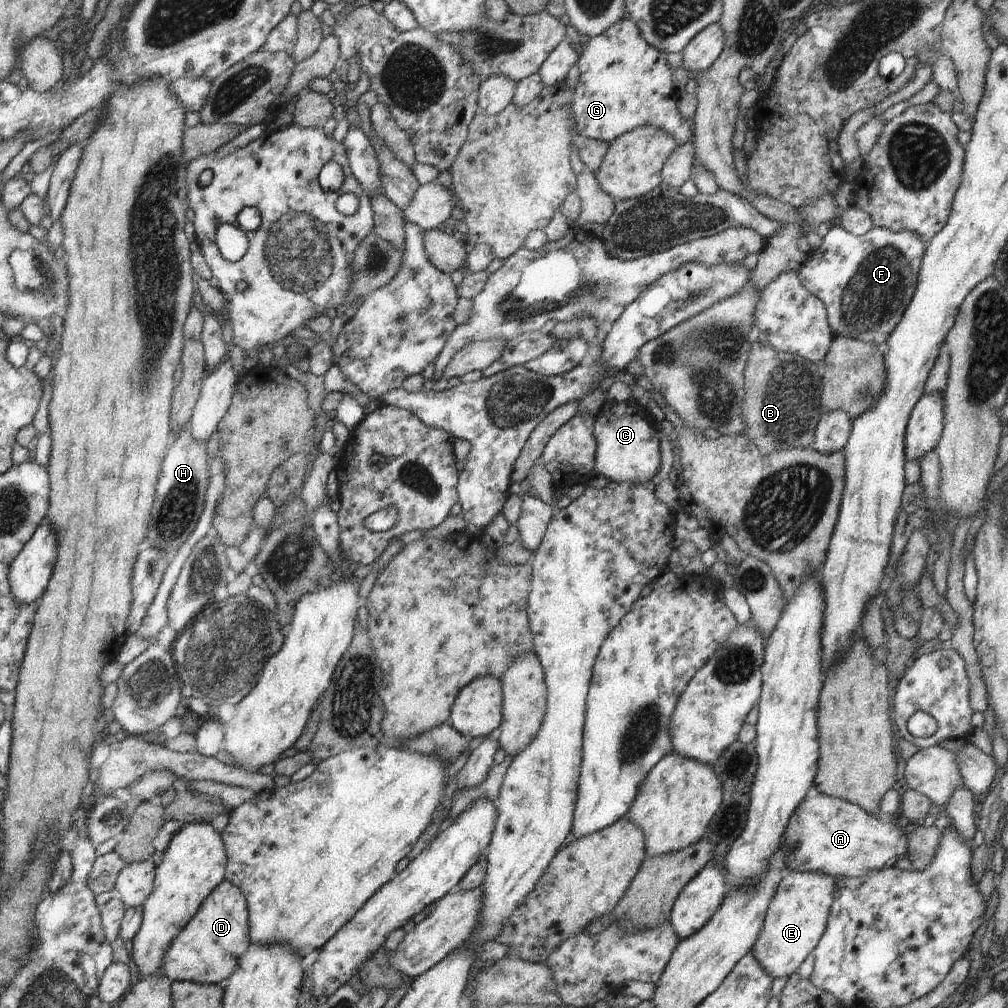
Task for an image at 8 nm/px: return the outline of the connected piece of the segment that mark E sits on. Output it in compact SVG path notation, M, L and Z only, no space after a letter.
M789 871L772 898L762 931L751 952L772 978L789 978L818 946L834 904L836 878L822 872Z

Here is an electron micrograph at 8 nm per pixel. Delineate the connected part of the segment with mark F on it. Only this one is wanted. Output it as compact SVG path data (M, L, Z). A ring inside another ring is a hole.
M835 222L828 234L820 239L816 252L809 253L807 260L799 267L798 276L802 286L816 296L825 307L827 322L833 337L851 336L862 342L884 344L894 326L902 320L906 308L916 291L919 269L928 243L910 230L894 232L890 228L873 227L861 236L850 234Z

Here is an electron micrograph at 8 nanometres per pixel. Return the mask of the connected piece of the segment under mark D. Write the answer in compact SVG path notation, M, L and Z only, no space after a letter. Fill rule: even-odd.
M224 880L202 902L194 918L170 942L162 956L162 972L172 982L225 984L250 944L246 898L238 886Z

